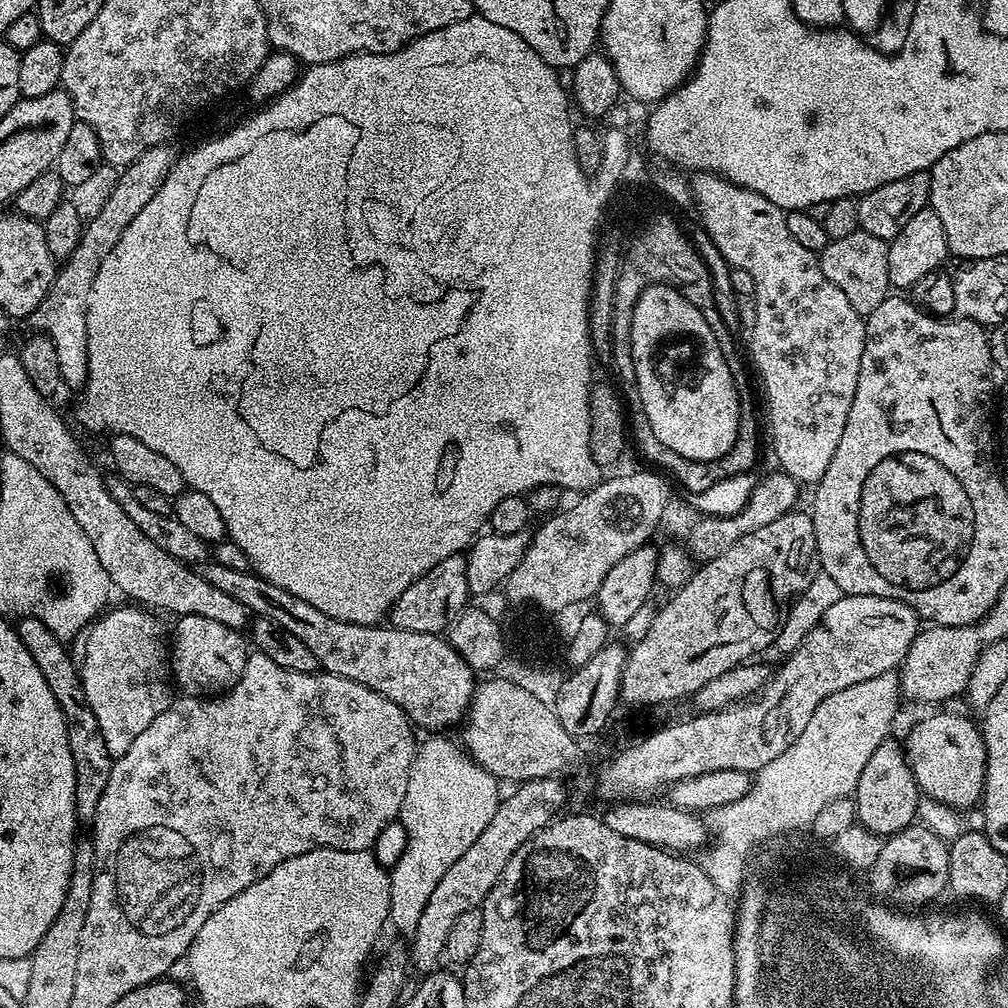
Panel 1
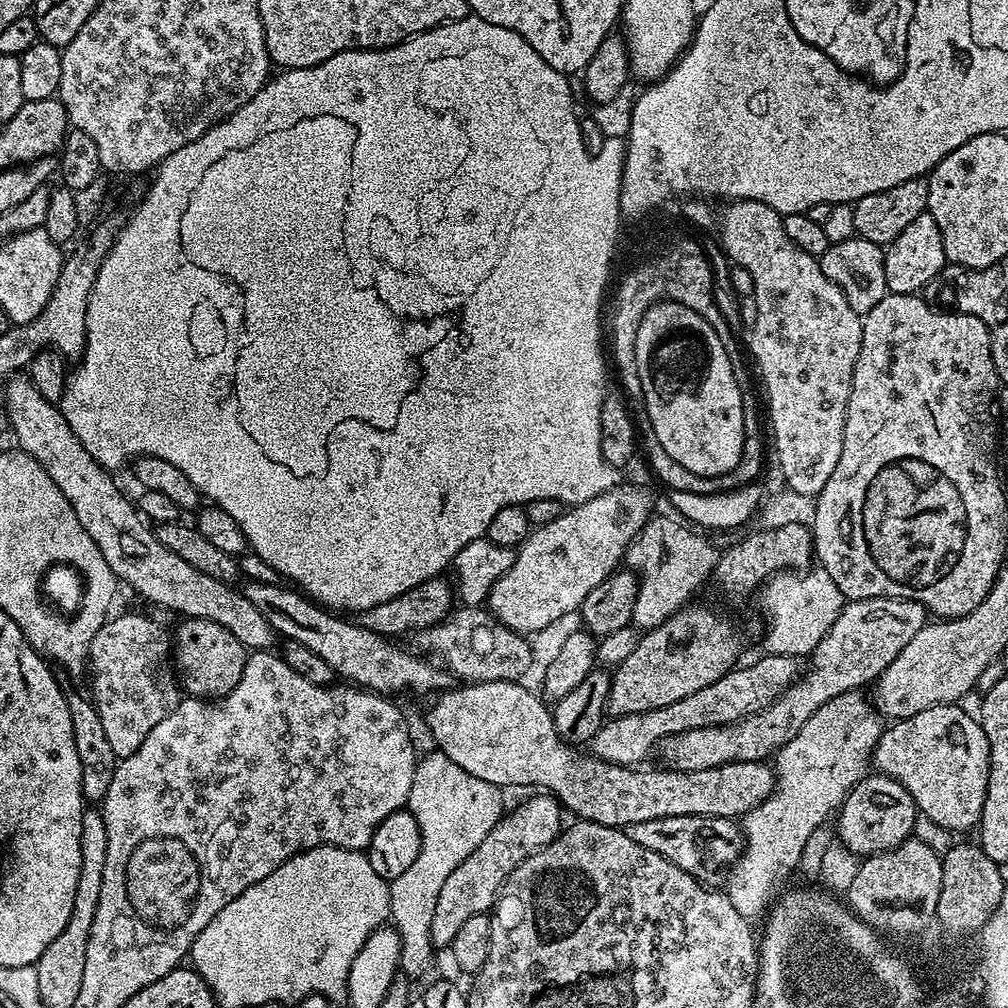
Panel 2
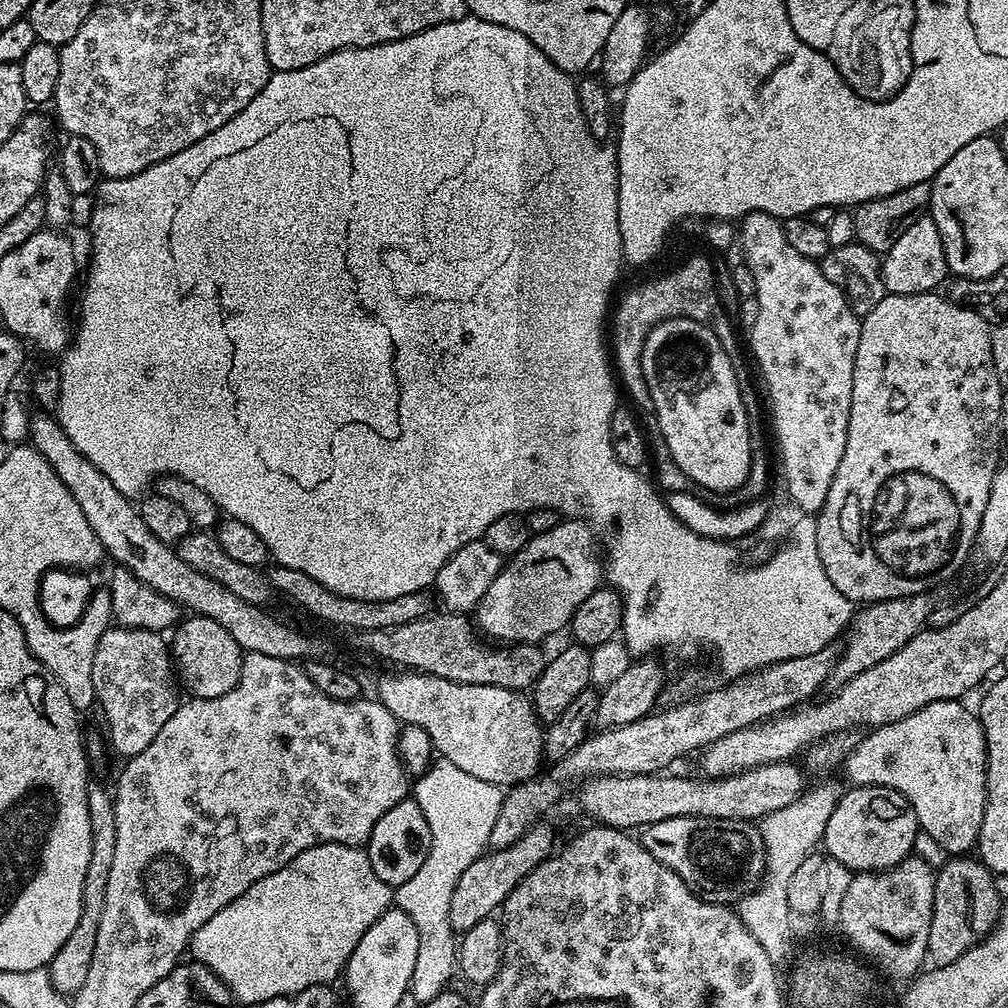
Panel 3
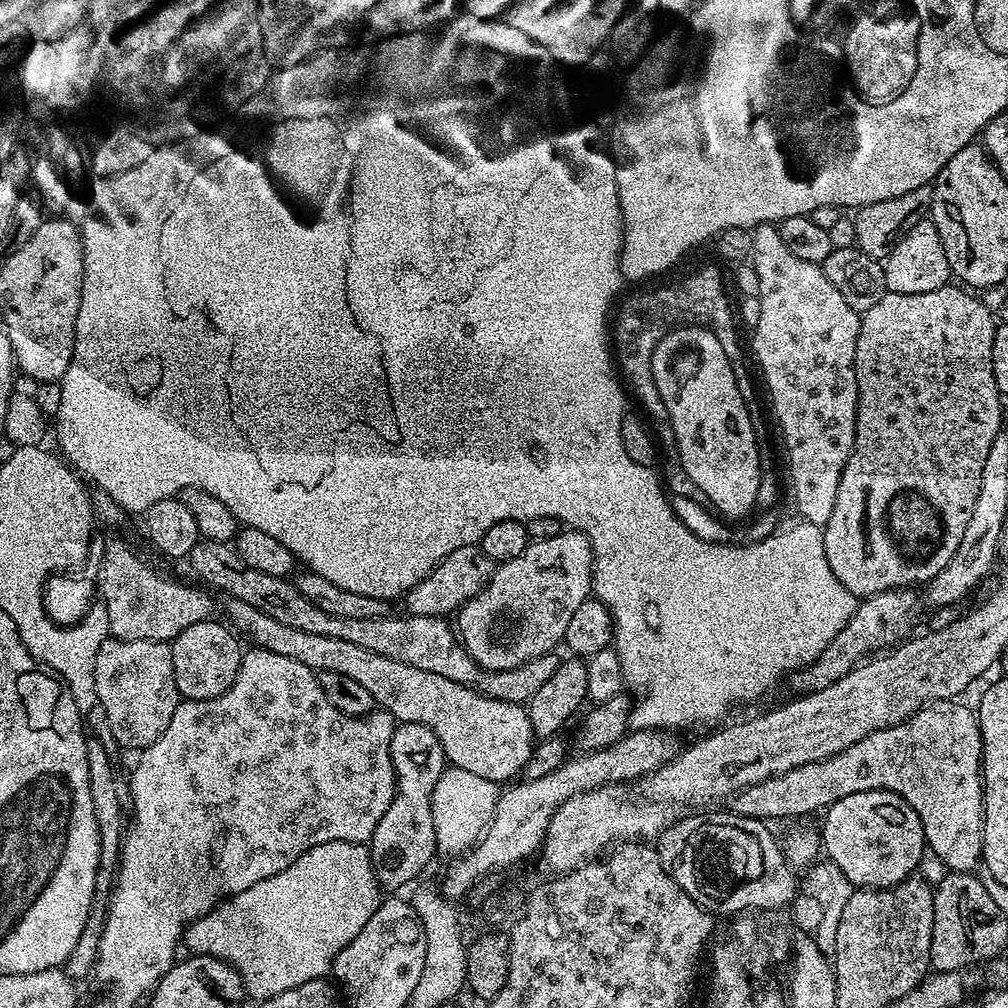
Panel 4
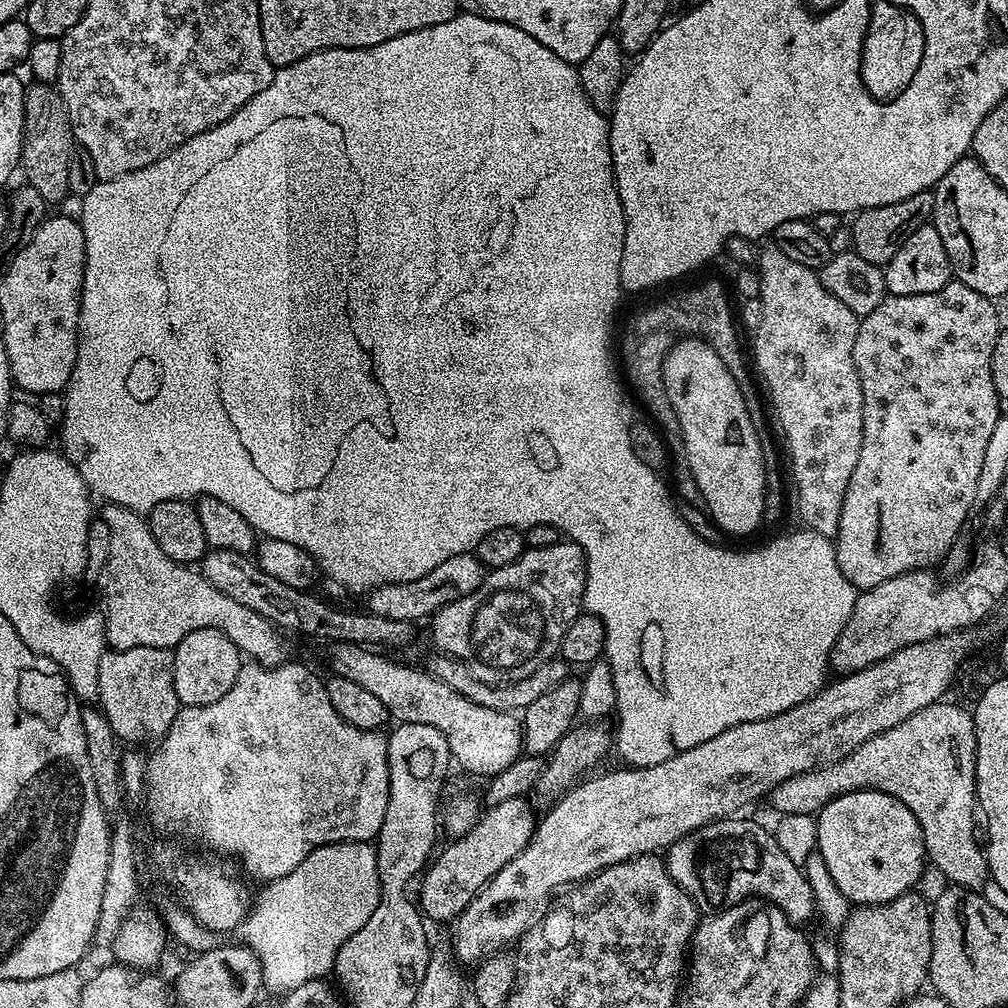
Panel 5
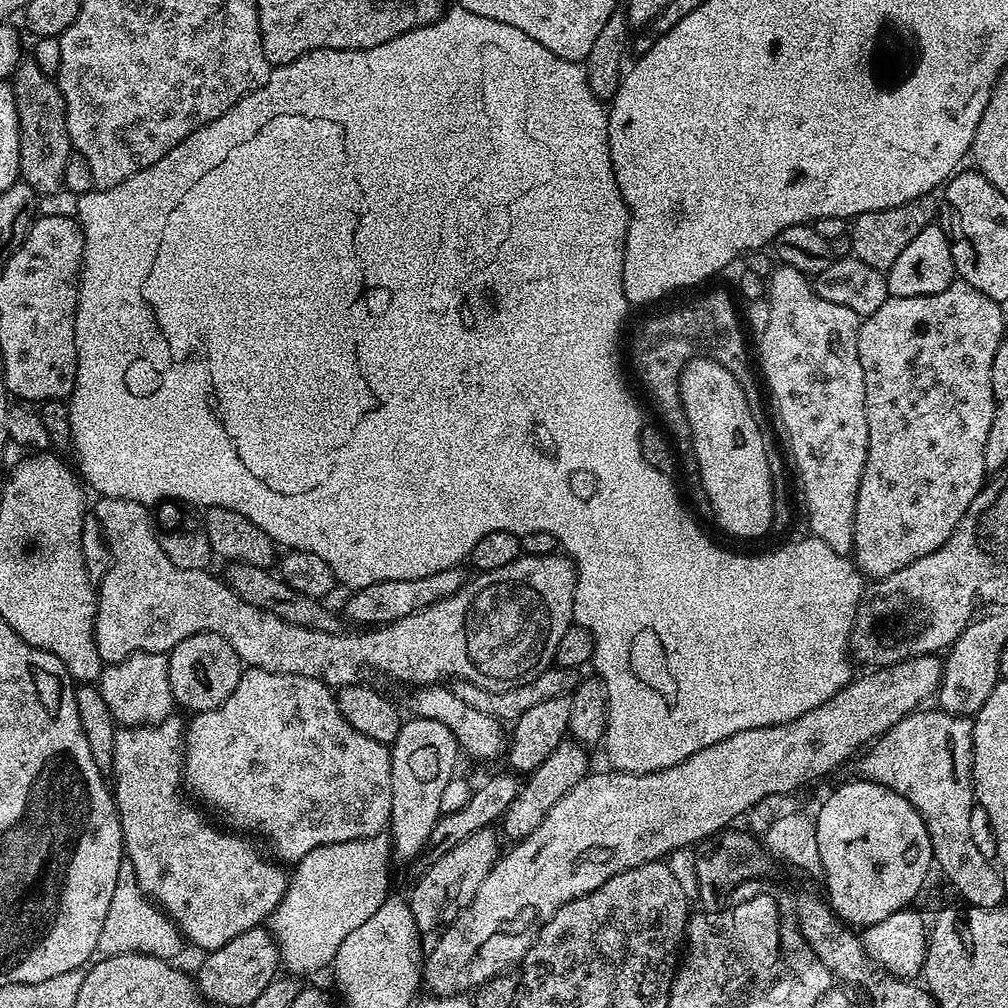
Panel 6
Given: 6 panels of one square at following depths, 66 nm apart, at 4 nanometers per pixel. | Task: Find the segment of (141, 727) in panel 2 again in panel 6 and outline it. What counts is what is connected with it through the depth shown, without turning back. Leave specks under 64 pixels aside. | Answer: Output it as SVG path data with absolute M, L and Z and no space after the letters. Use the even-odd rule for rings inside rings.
M132 652L122 662L107 665L101 671L98 687L117 725L125 728L160 724L167 716L173 715L170 666L163 652Z

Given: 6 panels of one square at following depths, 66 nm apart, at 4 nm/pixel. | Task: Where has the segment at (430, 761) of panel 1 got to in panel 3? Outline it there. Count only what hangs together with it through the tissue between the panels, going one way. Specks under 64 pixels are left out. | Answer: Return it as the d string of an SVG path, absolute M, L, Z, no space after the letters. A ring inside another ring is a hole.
M443 758L429 764L415 781L414 798L422 814L426 814L426 826L430 826L430 854L426 854L426 862L422 862L414 878L395 885L394 904L407 914L418 934L418 956L410 989L417 1005L423 1006L445 991L451 985L448 983L452 975L457 975L458 940L450 926L450 898L462 870L489 847L490 830L498 822L505 795L501 785L482 782L482 778L466 774L466 770Z

